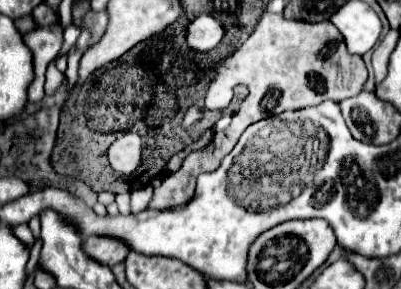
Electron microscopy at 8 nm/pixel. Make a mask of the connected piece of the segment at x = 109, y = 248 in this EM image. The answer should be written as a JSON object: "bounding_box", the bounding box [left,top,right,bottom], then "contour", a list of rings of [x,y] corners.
{"bounding_box":[83,237,129,267],"contour":[[[85,237],[83,251],[97,263],[105,263],[105,265],[113,267],[113,265],[125,261],[129,247],[117,239],[109,239],[109,237]]]}

